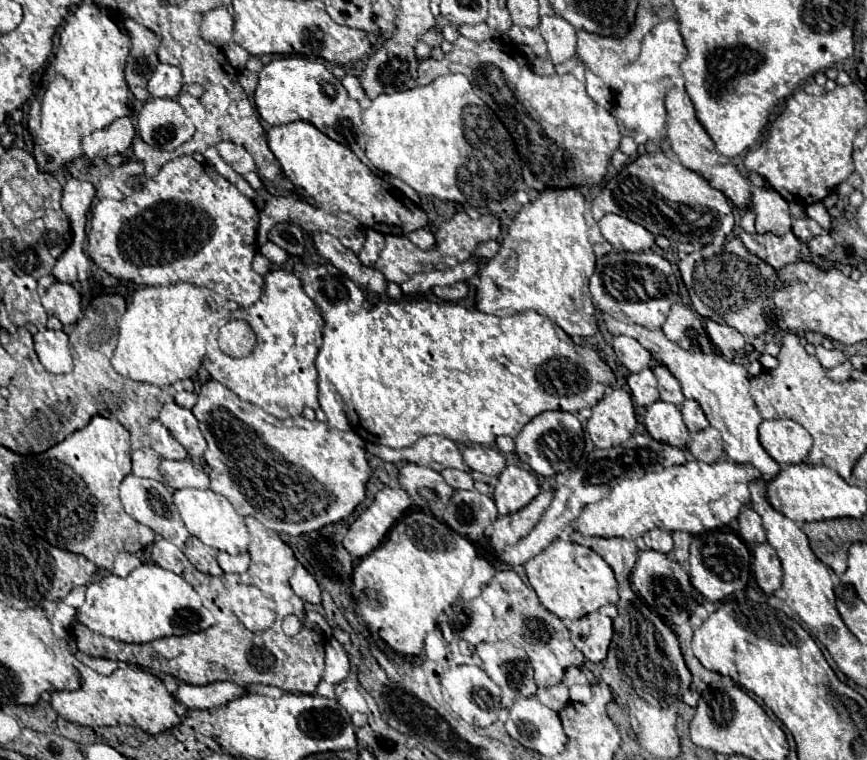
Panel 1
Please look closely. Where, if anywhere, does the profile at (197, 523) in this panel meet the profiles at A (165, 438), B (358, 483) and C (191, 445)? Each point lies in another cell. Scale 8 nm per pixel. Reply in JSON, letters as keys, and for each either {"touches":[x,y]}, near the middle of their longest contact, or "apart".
{"A":"apart","B":{"touches":[228,500]},"C":"apart"}

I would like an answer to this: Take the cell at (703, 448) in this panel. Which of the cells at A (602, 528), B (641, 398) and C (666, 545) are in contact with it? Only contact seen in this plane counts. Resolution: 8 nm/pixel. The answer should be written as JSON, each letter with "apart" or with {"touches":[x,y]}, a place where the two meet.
{"A":{"touches":[704,461]},"B":"apart","C":"apart"}

